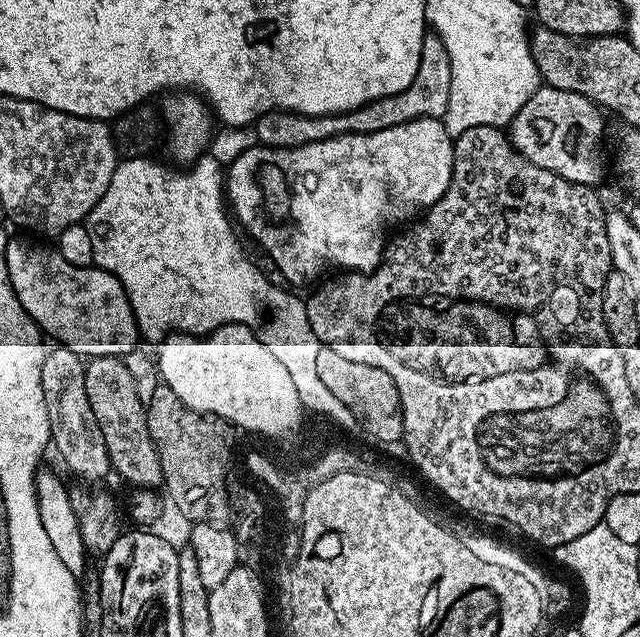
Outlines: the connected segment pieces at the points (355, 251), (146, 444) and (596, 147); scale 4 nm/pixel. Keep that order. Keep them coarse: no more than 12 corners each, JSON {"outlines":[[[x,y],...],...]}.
{"outlines":[[[422,117],[226,168],[226,204],[292,284],[375,272],[384,228],[450,186]],[[118,356],[84,369],[111,471],[164,483],[146,404]],[[541,86],[510,139],[534,166],[596,186],[603,115]]]}

